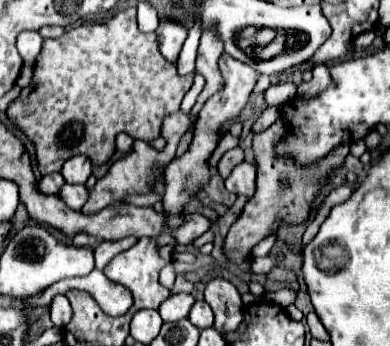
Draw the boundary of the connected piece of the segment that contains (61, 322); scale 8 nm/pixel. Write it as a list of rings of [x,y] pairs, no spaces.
[[[57,294],[55,298],[53,298],[53,302],[51,302],[51,320],[53,320],[53,324],[57,326],[57,328],[65,328],[67,326],[67,322],[71,320],[71,306],[69,306],[69,302],[67,302],[67,298],[65,296],[61,296],[61,294]]]

